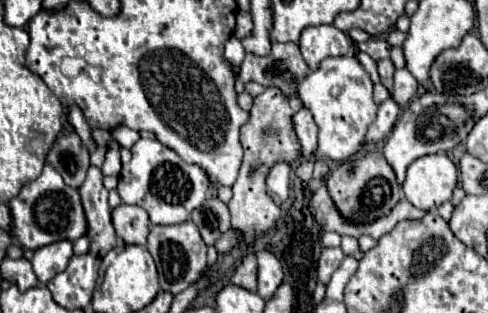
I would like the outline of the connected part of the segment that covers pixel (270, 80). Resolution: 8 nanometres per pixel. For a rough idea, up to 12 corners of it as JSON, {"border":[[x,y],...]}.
{"border":[[273,44],[267,56],[245,56],[241,90],[253,80],[295,98],[309,66],[297,44]]}

